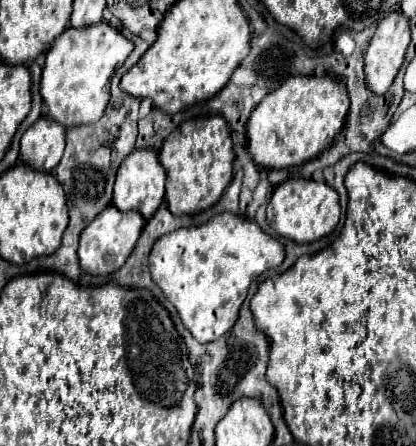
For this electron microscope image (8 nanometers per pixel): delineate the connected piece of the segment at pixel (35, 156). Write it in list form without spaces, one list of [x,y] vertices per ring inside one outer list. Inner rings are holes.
[[[48,116],[38,118],[20,138],[20,158],[42,172],[58,166],[64,152],[66,128]]]

